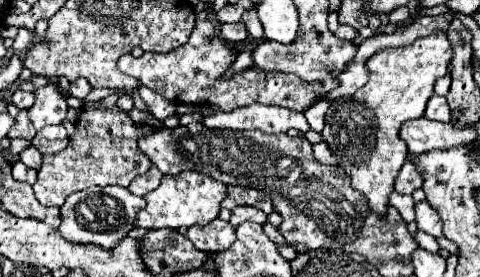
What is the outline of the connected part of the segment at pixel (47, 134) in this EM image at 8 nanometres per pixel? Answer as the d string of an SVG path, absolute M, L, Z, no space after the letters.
M50 125L46 129L40 129L36 137L32 139L32 145L42 153L58 153L68 145L68 133L64 125Z

